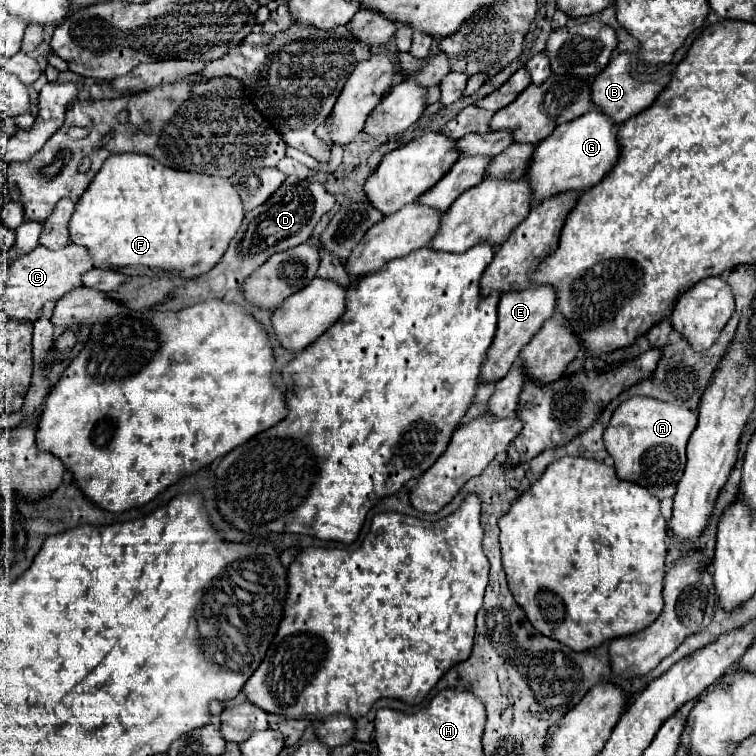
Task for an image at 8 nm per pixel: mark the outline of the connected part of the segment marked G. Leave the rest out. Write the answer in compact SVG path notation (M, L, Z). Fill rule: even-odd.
M591 110L573 122L557 126L549 138L535 146L529 170L525 174L533 192L533 204L541 204L545 198L553 198L553 194L563 194L569 190L583 192L595 186L615 166L617 154L617 126L601 110Z

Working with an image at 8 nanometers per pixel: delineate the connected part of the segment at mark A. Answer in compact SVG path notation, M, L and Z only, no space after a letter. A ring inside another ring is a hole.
M633 396L613 412L611 422L603 434L603 442L615 460L617 476L641 486L647 484L647 490L661 500L675 494L677 480L685 468L685 446L695 426L697 414L685 406L647 396Z

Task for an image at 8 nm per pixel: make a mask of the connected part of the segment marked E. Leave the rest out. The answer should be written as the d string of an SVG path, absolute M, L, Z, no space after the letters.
M531 286L527 290L513 290L513 292L505 292L501 294L499 300L499 324L497 324L497 332L495 338L489 346L489 354L481 366L481 374L479 374L479 382L499 382L509 368L515 364L515 360L519 358L523 346L533 338L533 334L541 328L541 324L545 320L549 320L553 316L555 310L555 290L551 286Z

